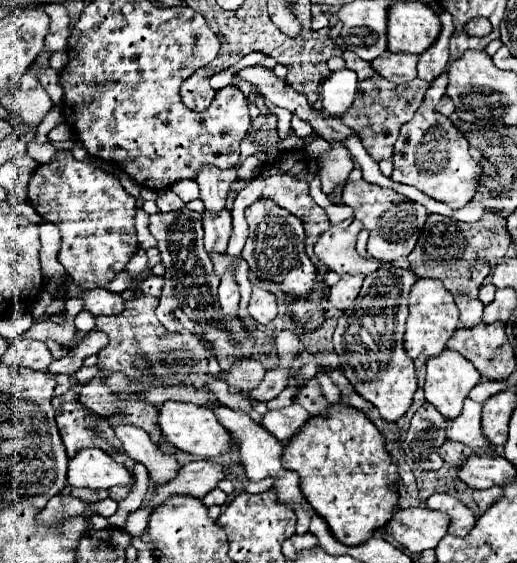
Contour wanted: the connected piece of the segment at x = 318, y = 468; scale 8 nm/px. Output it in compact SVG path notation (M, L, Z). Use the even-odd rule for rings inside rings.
M314 379L302 385L292 401L316 417L310 417L284 445L284 465L300 475L300 487L306 501L324 517L338 541L348 545L368 541L378 527L384 527L388 519L392 519L398 503L398 469L390 461L384 437L362 411L344 403L328 407ZM326 407L328 413L320 415Z

